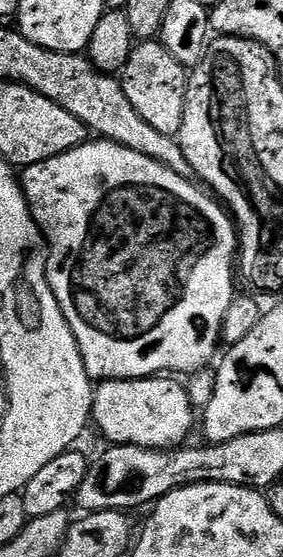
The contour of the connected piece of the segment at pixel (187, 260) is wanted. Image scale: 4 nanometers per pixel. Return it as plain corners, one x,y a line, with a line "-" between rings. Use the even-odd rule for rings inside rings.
88,140
45,162
24,167
19,181
29,202
29,211
33,213
43,235
44,245
49,245
49,255
46,253
43,258
45,279
49,281
51,292
79,344
79,352
83,356
89,378
128,382
168,374
181,376
177,374
193,374
212,360
213,353
221,342
221,329
227,316
227,308
231,308
231,300
235,296
233,274
235,278
235,247
239,238
232,229
221,231
225,226
225,218
227,219
226,211
208,193
200,194
192,186
194,183
190,179
171,172
163,164
121,146
118,142
104,140

